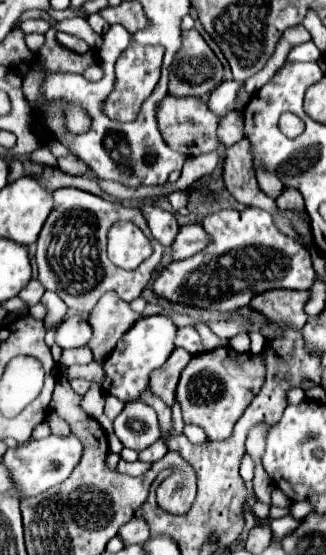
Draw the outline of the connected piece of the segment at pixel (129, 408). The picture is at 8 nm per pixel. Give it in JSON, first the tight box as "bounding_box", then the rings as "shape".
{"bounding_box":[115,404,159,452],"shape":[[[127,404],[115,418],[115,434],[123,446],[141,452],[159,440],[157,414],[147,404]]]}

